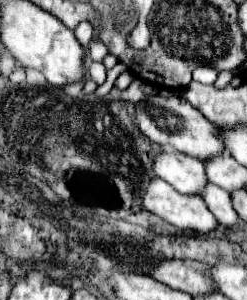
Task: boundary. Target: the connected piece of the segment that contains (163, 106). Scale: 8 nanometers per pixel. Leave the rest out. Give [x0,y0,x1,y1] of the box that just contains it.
[135,95,225,161]

